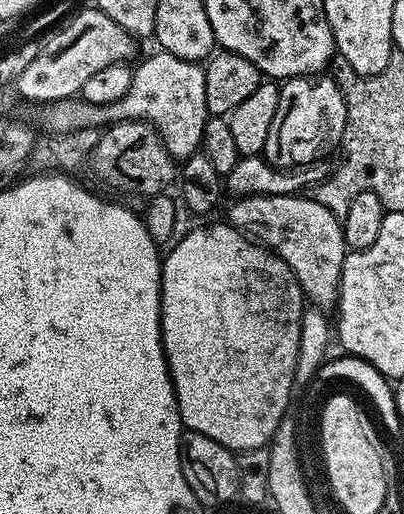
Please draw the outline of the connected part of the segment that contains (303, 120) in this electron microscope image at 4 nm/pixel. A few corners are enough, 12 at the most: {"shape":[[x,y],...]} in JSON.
{"shape":[[327,75],[281,82],[264,156],[294,171],[344,131]]}

